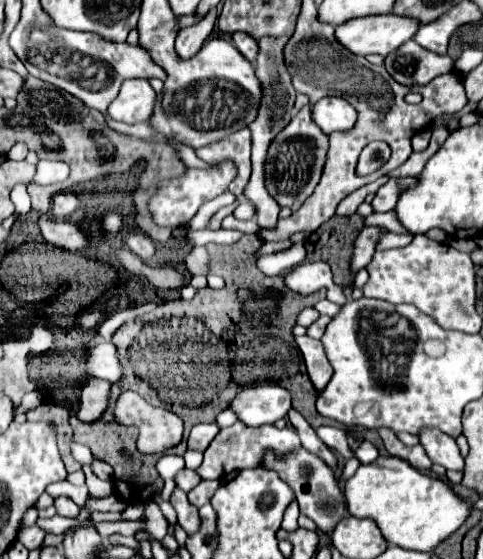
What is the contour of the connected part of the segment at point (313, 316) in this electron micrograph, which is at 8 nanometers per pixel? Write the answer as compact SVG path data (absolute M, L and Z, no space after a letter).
M313 307L305 308L299 313L297 317L297 324L303 327L308 327L319 317L320 313Z

